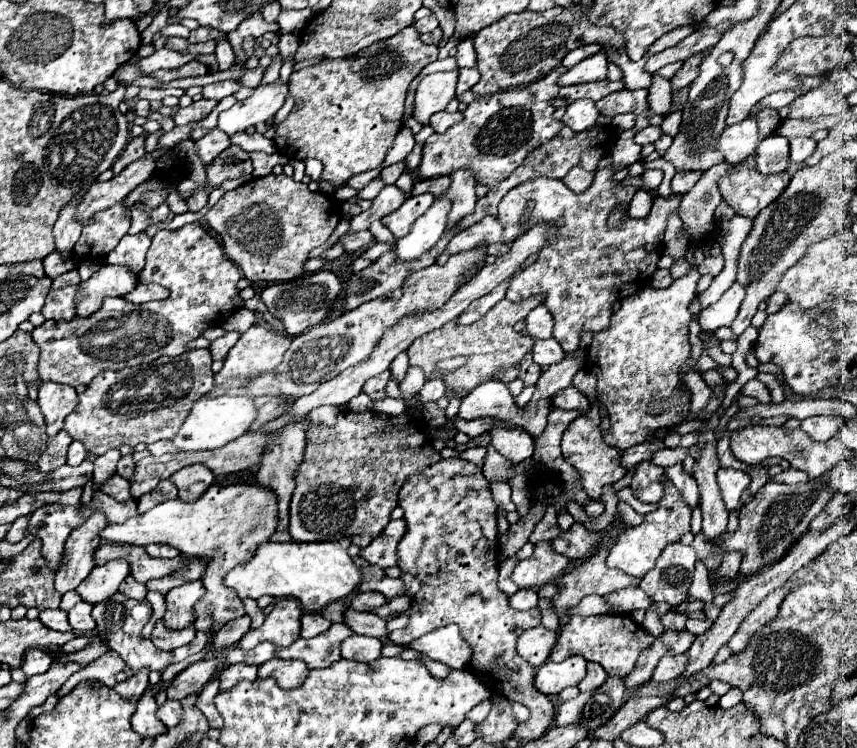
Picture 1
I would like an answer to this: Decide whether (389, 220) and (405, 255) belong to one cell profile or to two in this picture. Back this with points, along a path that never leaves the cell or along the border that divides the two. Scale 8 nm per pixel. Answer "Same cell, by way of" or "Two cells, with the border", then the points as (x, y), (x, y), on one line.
Two cells, with the border (396, 240), (400, 240), (409, 234), (415, 220), (418, 220), (429, 210), (436, 197)

